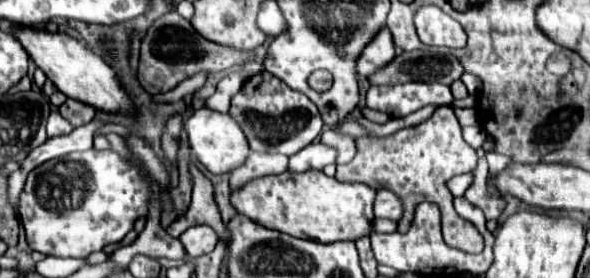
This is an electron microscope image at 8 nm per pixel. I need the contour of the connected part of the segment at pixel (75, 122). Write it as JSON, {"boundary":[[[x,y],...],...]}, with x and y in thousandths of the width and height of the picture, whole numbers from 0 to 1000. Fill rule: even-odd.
{"boundary":[[[115,353],[115,360],[102,381],[102,410],[105,410],[125,460],[132,460],[132,453],[142,453],[142,446],[149,446],[153,432],[159,432],[163,396],[159,396],[156,381],[149,381],[149,374],[139,374],[139,367],[132,367],[132,360]]]}

